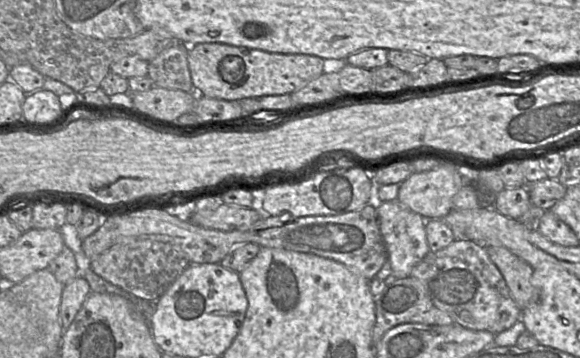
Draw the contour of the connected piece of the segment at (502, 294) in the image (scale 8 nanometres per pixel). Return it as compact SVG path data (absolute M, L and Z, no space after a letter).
M454 240L445 248L429 251L409 276L423 284L437 308L464 328L486 330L496 335L512 327L521 317L522 310L513 299L501 272L491 261L487 249L474 241Z

